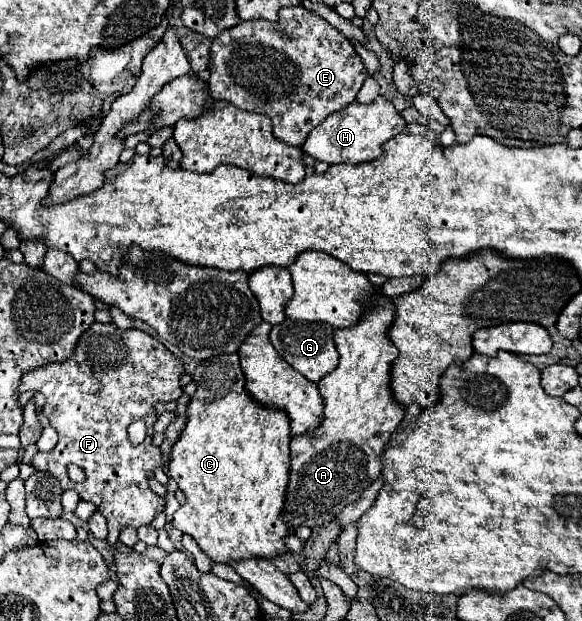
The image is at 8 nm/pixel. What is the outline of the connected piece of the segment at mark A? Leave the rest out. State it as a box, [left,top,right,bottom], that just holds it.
[282,295,404,529]

